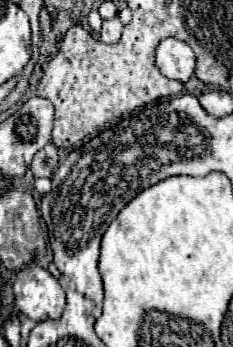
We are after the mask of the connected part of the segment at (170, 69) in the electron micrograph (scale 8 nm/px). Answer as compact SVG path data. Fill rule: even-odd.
M168 37L156 49L156 67L164 77L186 83L194 75L196 57L184 41Z

